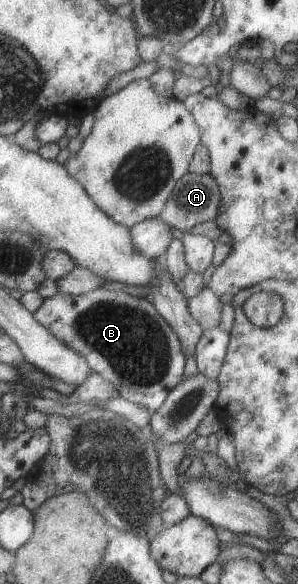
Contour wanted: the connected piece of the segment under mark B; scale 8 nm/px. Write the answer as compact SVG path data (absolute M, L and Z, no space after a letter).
M94 289L86 294L67 295L56 293L42 301L35 317L53 337L87 361L91 372L116 389L122 399L154 412L168 397L168 393L183 377L186 356L172 327L156 312L149 298L134 297L122 291Z

